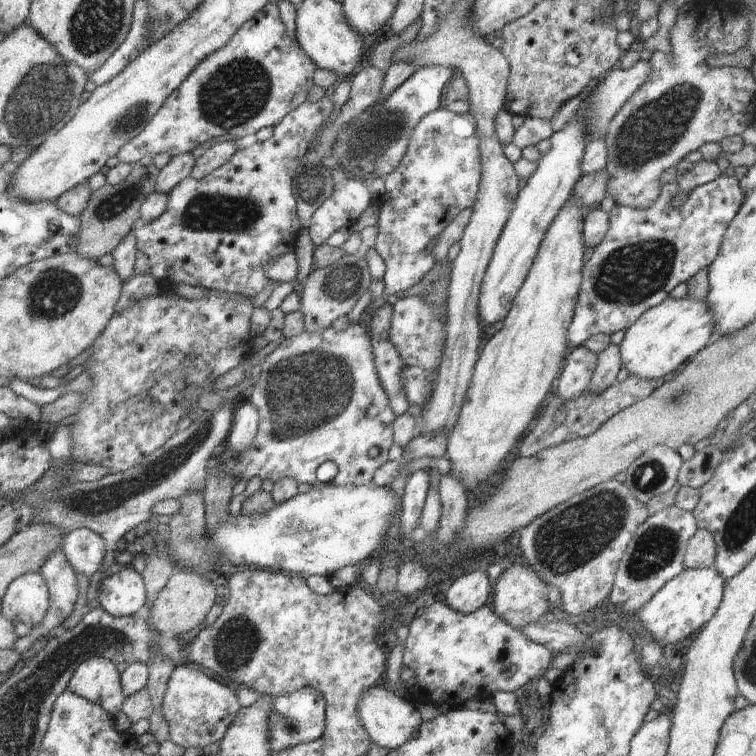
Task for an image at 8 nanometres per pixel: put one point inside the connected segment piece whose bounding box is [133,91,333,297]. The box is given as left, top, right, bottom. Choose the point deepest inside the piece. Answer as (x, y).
(220, 232)

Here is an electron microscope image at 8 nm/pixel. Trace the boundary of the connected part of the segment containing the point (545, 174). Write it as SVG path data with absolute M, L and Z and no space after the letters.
M587 98L581 103L579 112L565 129L556 131L551 137L551 150L540 160L538 168L519 191L516 208L510 213L502 234L497 240L492 258L484 273L479 294L479 317L489 325L504 320L510 312L513 300L528 276L530 267L538 254L540 244L552 221L571 196L574 183L582 176L581 160L588 144L585 119L581 112Z

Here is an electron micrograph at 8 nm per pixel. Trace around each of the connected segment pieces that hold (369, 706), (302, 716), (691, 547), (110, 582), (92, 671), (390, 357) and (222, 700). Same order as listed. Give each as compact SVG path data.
M386 686L370 687L360 699L358 712L372 744L381 747L384 752L400 748L411 741L414 732L419 730L423 722L416 705L405 698L398 697Z
M302 687L297 691L273 697L273 713L269 728L269 743L273 755L296 746L321 738L325 727L325 696L315 688Z
M697 529L688 541L683 565L686 569L714 569L716 553L713 536L707 530Z
M132 565L112 576L103 576L98 587L101 608L115 617L134 616L147 603L143 578Z
M102 656L88 657L73 671L68 690L100 704L112 716L120 713L125 696L121 689L121 674L116 665Z
M371 338L371 341L375 367L381 385L387 392L391 409L399 417L406 413L410 405L401 383L403 362L400 353L389 338L386 341L377 341Z
M189 665L174 666L170 675L168 687L159 712L169 730L169 740L183 749L202 749L213 742L220 742L228 727L233 723L235 716L242 707L238 701L236 691L228 686L209 678L206 674L191 668Z

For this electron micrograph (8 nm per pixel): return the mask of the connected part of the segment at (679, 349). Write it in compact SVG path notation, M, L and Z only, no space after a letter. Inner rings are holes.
M668 296L625 330L625 336L619 344L622 366L630 375L662 380L711 342L714 327L713 312L706 300L690 296L673 299Z

